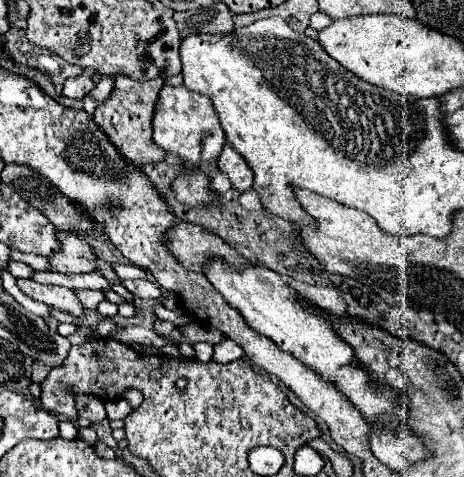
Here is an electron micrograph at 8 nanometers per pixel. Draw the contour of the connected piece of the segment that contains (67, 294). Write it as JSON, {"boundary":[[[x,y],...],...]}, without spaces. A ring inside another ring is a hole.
{"boundary":[[[18,279],[16,283],[18,283],[20,291],[26,293],[28,297],[32,297],[34,301],[42,301],[42,303],[54,307],[54,309],[68,311],[79,321],[82,320],[84,307],[78,303],[72,289],[58,287],[58,285],[40,285],[40,283],[32,281],[32,279]]]}

